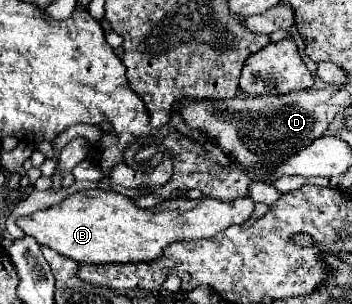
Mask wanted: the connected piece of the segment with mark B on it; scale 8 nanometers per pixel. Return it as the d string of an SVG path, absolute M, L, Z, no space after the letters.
M82 190L70 194L66 202L38 210L30 216L18 218L16 224L24 234L76 262L86 264L126 264L152 262L160 258L162 250L178 240L212 238L230 224L242 224L254 210L252 198L238 198L236 202L222 202L214 198L172 199L153 208L142 210L130 198L102 190Z

